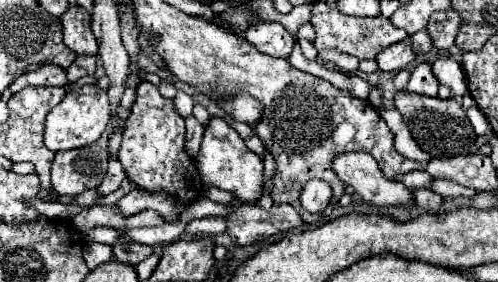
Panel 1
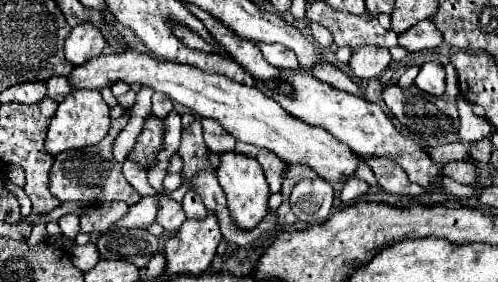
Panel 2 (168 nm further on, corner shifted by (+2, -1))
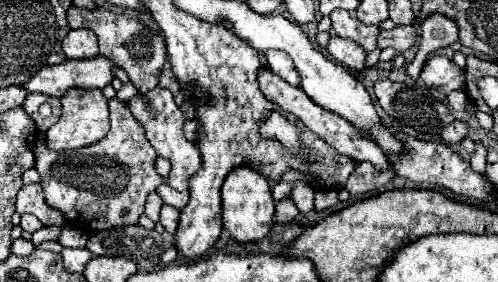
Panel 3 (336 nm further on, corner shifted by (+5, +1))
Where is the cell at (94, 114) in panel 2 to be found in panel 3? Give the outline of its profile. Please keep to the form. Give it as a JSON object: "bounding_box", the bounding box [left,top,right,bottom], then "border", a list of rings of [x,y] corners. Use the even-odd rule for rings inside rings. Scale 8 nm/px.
{"bounding_box":[45,88,109,150],"border":[[[71,88],[63,98],[63,114],[57,124],[53,124],[45,134],[45,144],[51,150],[75,150],[83,146],[91,146],[107,136],[109,132],[109,108],[103,92],[99,88]]]}

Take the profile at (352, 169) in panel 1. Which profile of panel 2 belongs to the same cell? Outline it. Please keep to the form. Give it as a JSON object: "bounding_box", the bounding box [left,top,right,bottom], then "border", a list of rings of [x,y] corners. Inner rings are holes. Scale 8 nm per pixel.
{"bounding_box":[70,50,360,182],"border":[[[126,50],[122,54],[110,54],[110,56],[102,54],[98,58],[92,58],[86,64],[76,66],[70,78],[74,88],[92,88],[92,90],[100,90],[116,82],[126,84],[136,82],[148,86],[156,92],[166,94],[174,102],[192,108],[202,118],[218,120],[224,126],[224,130],[228,130],[236,140],[268,148],[270,152],[278,154],[284,162],[306,164],[314,168],[320,178],[328,182],[346,182],[348,178],[354,178],[356,166],[360,164],[360,156],[348,150],[348,146],[344,146],[340,140],[332,138],[332,134],[328,134],[324,128],[308,126],[292,118],[288,112],[276,106],[272,98],[260,94],[256,88],[232,82],[220,74],[210,74],[188,64],[162,62],[148,54]]]}

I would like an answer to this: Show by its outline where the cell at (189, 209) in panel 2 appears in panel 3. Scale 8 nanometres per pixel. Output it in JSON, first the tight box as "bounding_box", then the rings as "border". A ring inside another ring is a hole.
{"bounding_box":[157,184,189,208],"border":[[[161,184],[161,188],[157,188],[157,194],[161,196],[161,200],[169,206],[175,206],[175,208],[185,208],[185,204],[189,202],[189,194],[187,192],[177,192],[173,190],[169,184]]]}

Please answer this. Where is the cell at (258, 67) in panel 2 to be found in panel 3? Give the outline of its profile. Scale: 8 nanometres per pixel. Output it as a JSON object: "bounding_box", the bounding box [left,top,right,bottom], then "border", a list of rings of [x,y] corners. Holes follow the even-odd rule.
{"bounding_box":[259,68,391,170],"border":[[[269,68],[261,70],[261,74],[259,74],[259,86],[261,86],[261,92],[263,92],[271,102],[275,102],[277,106],[281,106],[281,110],[293,112],[309,130],[313,130],[317,136],[321,136],[321,138],[323,138],[331,148],[335,148],[337,152],[341,152],[341,154],[345,154],[345,156],[349,156],[349,158],[353,158],[353,160],[357,160],[357,162],[367,160],[367,162],[371,162],[373,166],[377,166],[377,170],[389,170],[389,168],[391,168],[391,164],[389,164],[387,158],[383,156],[381,148],[377,148],[377,144],[373,144],[371,140],[367,140],[367,138],[363,138],[359,132],[355,132],[355,128],[353,128],[351,124],[347,124],[341,116],[337,116],[337,114],[333,114],[333,112],[327,112],[327,110],[319,108],[317,104],[313,104],[313,102],[309,100],[309,96],[307,96],[301,88],[295,88],[295,86],[287,84],[283,78],[275,76]]]}

